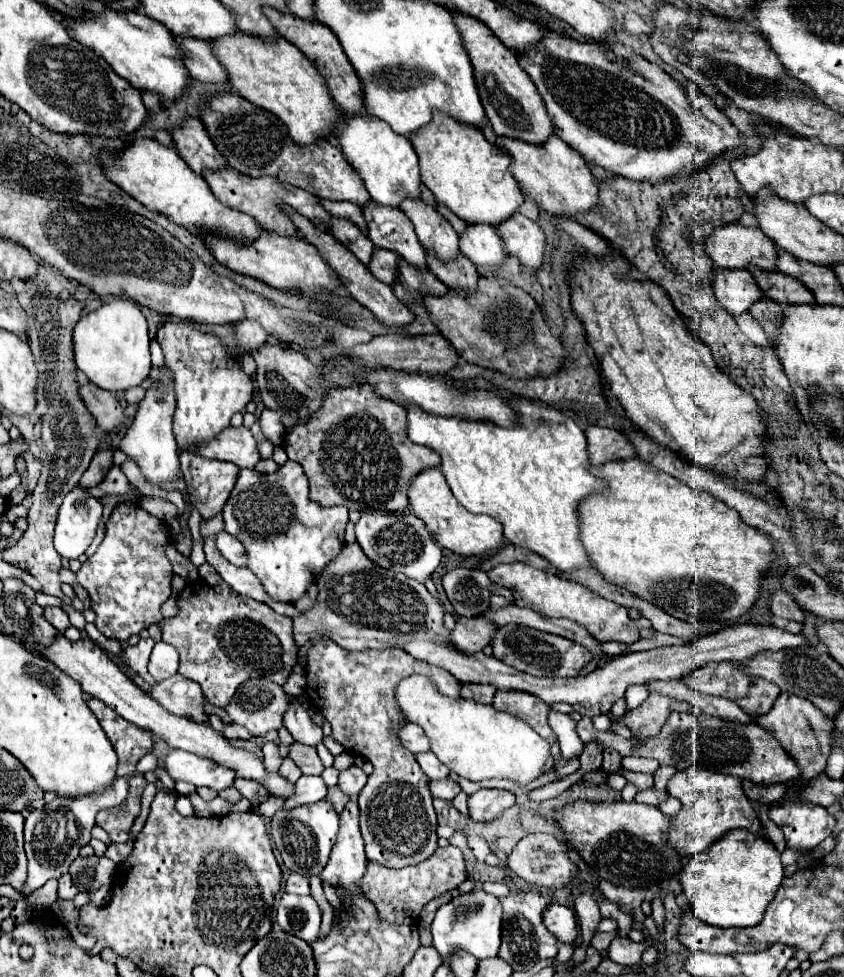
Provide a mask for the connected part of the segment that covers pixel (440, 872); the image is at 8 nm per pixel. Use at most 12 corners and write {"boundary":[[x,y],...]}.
{"boundary":[[438,847],[398,871],[366,861],[362,895],[382,921],[416,927],[424,905],[466,879]]}

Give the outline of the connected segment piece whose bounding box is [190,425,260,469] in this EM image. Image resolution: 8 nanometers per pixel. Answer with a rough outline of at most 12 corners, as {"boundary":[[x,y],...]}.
{"boundary":[[228,427],[190,451],[240,469],[260,461],[250,429]]}

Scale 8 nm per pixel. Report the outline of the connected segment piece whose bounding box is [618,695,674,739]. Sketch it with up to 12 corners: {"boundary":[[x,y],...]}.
{"boundary":[[650,695],[618,721],[638,739],[656,737],[670,715],[662,695]]}

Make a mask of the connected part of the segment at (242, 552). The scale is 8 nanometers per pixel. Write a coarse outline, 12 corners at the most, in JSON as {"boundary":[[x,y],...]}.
{"boundary":[[226,531],[216,535],[216,545],[232,565],[248,565],[246,549]]}

